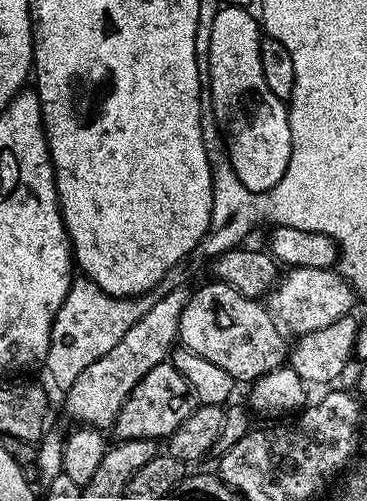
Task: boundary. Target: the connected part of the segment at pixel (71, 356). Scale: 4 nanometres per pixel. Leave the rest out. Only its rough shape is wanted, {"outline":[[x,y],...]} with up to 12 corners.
{"outline":[[73,279],[42,361],[67,390],[154,306]]}

